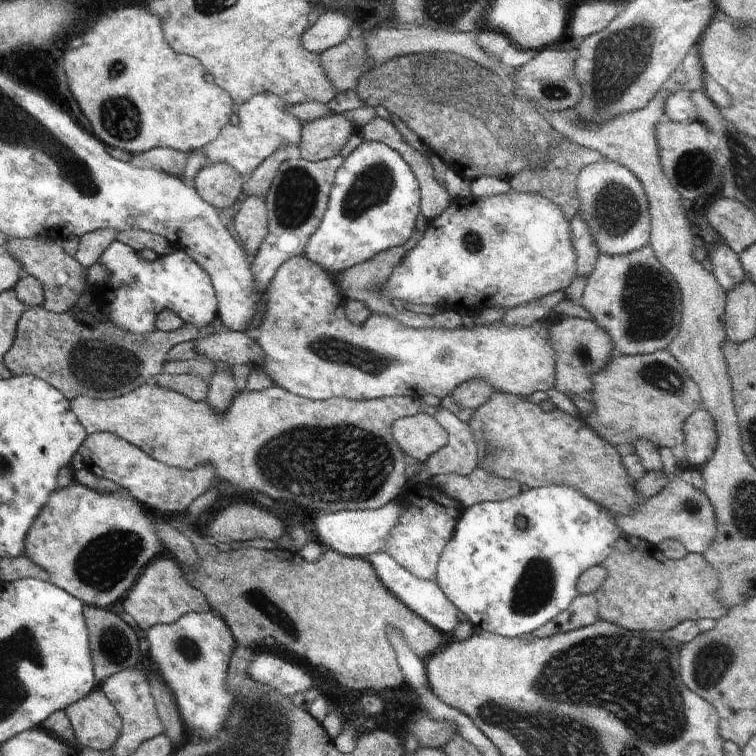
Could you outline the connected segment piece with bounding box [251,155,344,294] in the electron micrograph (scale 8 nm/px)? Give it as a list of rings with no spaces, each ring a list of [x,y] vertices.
[[[342,155],[318,162],[298,156],[280,164],[264,199],[268,210],[268,232],[251,260],[256,290],[260,290],[260,294],[264,294],[271,278],[284,262],[303,256],[308,240],[320,228],[323,214],[328,208],[328,197],[334,186],[336,171],[343,162]]]

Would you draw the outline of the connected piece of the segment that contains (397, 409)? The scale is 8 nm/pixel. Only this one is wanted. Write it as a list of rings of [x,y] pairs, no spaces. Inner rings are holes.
[[[147,384],[134,389],[132,392],[125,394],[124,396],[112,397],[108,400],[93,399],[85,396],[73,398],[70,401],[70,406],[74,416],[78,418],[78,422],[82,423],[84,430],[87,433],[97,432],[109,432],[115,434],[120,438],[124,438],[126,442],[133,444],[136,448],[144,451],[144,454],[148,454],[158,460],[158,462],[166,464],[166,466],[181,468],[182,470],[192,470],[200,464],[212,464],[216,477],[218,479],[218,488],[222,490],[222,484],[225,488],[225,493],[229,492],[237,493],[238,495],[243,493],[252,493],[257,502],[268,507],[273,504],[273,500],[292,500],[296,504],[301,506],[310,506],[312,510],[320,510],[321,513],[331,513],[338,511],[365,511],[368,509],[378,509],[382,506],[386,506],[392,500],[395,500],[404,486],[407,486],[406,467],[410,461],[405,452],[396,444],[394,436],[392,436],[392,422],[400,420],[400,418],[411,417],[418,414],[421,411],[421,404],[418,399],[406,398],[406,397],[388,397],[380,399],[370,400],[348,400],[348,398],[329,398],[328,400],[314,400],[310,398],[304,398],[286,390],[283,386],[272,384],[268,388],[262,390],[246,390],[246,388],[240,392],[236,392],[232,396],[232,402],[230,406],[226,406],[228,410],[222,412],[216,412],[212,406],[208,406],[208,402],[194,402],[192,398],[186,398],[184,394],[180,392],[174,392],[174,390],[168,390],[168,388],[162,388],[158,384]]]

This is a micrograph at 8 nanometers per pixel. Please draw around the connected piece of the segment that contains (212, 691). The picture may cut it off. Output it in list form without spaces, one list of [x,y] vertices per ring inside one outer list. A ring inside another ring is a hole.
[[[212,609],[202,613],[185,614],[172,624],[155,624],[146,632],[143,647],[149,654],[156,672],[172,690],[180,718],[186,730],[190,730],[195,735],[195,739],[216,738],[216,734],[220,734],[220,730],[226,727],[226,718],[234,704],[234,696],[228,692],[228,685],[225,683],[231,654],[236,646],[238,645],[225,620],[214,615]]]

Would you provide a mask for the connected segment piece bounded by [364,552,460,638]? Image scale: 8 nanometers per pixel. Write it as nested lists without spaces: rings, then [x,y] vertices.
[[[378,552],[378,554],[370,554],[364,558],[372,564],[372,568],[376,570],[378,578],[383,582],[392,594],[396,595],[410,610],[413,610],[418,616],[421,616],[428,624],[437,628],[441,633],[447,634],[452,638],[454,628],[460,623],[457,615],[457,608],[450,602],[449,598],[441,591],[437,582],[422,580],[416,578],[411,572],[402,568],[396,560],[386,552]]]

